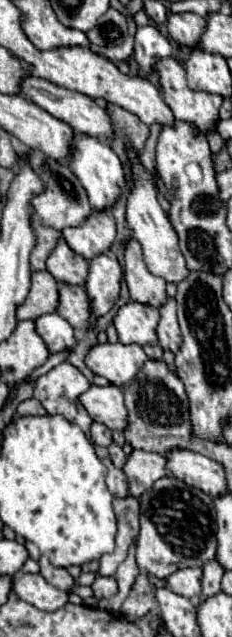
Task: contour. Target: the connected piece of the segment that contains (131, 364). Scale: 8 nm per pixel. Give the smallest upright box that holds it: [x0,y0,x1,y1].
[86,343,146,387]

